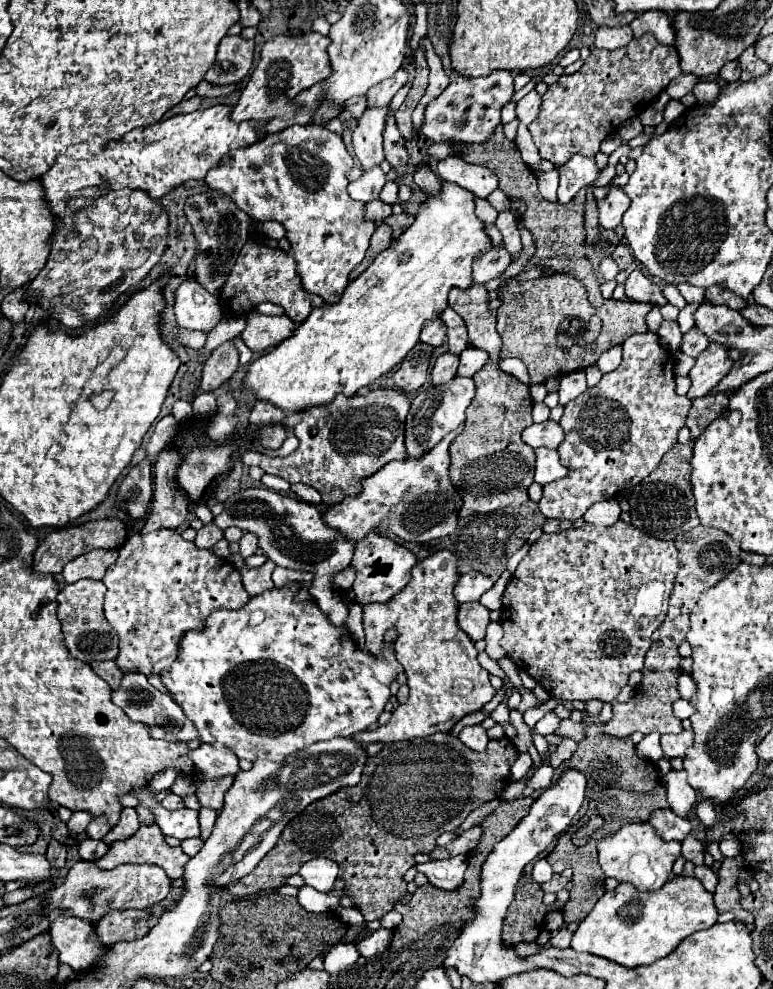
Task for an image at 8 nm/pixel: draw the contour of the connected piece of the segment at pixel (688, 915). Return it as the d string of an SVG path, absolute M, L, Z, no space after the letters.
M675 877L667 881L659 891L635 891L631 883L619 883L613 891L607 891L593 907L593 911L581 921L573 935L571 947L597 957L611 959L623 967L649 965L679 945L685 937L709 929L719 917L713 895L705 891L695 877Z

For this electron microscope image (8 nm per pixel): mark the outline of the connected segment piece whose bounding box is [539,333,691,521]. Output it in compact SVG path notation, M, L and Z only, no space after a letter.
M631 335L623 343L621 365L615 371L605 373L595 387L589 387L585 393L565 405L565 413L559 421L561 429L565 431L565 441L557 447L557 451L561 455L561 463L569 469L569 475L543 487L543 497L539 501L539 511L543 513L543 517L575 521L581 519L593 503L613 499L621 495L621 491L635 487L641 479L657 469L667 449L677 443L677 433L685 425L689 407L691 399L679 397L675 393L673 355L659 345L657 335Z

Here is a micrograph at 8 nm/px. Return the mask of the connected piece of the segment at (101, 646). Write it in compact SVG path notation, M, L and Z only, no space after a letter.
M81 579L77 583L65 585L65 589L57 595L57 603L59 603L57 615L63 625L65 645L69 653L83 663L117 659L119 655L117 633L103 615L103 595L105 595L103 581L93 581L93 579Z

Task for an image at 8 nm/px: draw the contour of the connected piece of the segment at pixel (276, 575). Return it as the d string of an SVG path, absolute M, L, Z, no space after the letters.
M277 567L273 571L273 583L275 587L283 587L295 579L311 579L313 575L311 573L305 573L305 571L293 571L293 569L285 569L285 567Z

